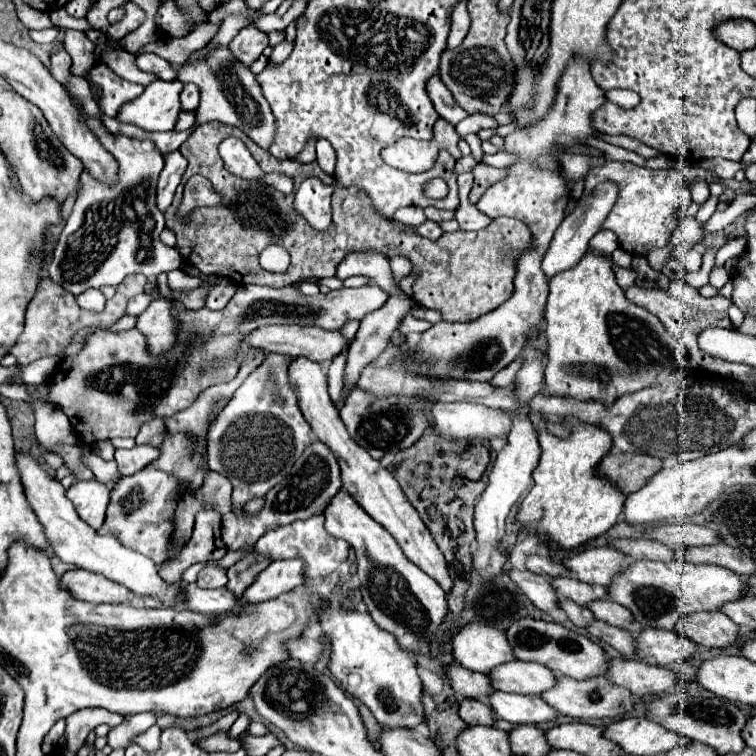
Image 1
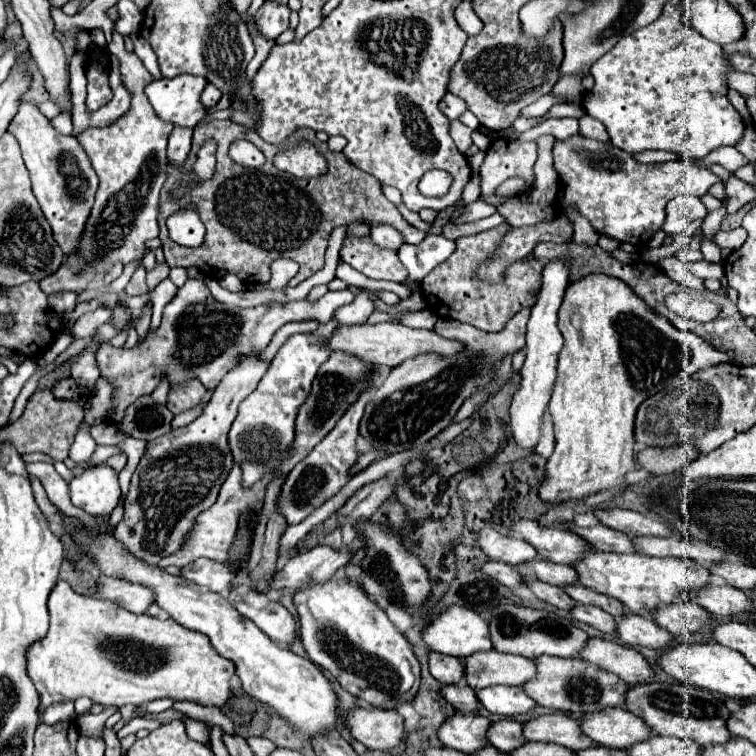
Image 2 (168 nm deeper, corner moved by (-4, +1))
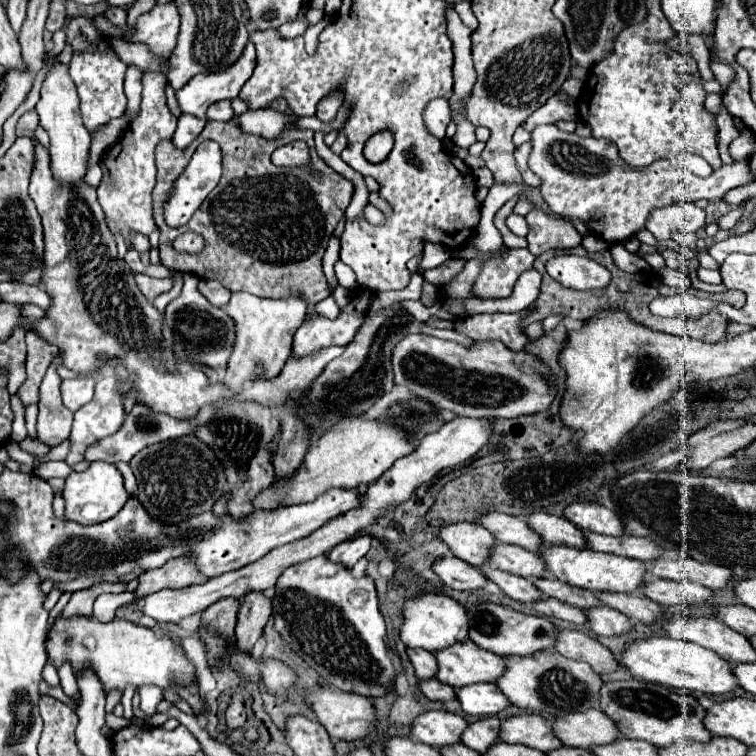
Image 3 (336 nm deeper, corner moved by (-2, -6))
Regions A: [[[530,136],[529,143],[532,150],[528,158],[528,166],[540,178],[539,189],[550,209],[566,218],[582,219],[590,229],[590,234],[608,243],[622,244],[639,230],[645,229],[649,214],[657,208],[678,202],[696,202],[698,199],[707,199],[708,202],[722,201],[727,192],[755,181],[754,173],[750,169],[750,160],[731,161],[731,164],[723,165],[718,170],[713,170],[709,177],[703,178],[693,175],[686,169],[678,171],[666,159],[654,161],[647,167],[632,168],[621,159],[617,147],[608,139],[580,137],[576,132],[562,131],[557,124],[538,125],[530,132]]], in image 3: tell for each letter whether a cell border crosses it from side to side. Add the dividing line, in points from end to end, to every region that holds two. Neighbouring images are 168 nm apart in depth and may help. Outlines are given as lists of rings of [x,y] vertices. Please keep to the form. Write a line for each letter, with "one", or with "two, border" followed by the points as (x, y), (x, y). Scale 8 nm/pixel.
A: one

